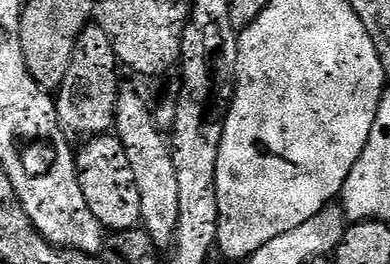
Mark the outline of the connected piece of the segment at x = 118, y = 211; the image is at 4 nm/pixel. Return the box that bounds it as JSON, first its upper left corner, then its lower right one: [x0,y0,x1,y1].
[75,132,142,231]

